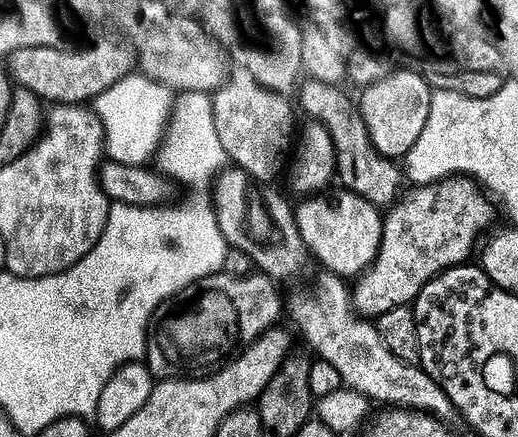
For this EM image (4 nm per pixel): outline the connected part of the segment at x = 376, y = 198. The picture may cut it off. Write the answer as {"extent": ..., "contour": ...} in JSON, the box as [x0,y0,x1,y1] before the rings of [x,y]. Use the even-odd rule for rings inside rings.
{"extent":[297,80,403,209],"contour":[[[304,80],[297,91],[299,103],[310,120],[321,123],[330,133],[336,153],[336,174],[346,190],[365,198],[380,209],[390,208],[403,191],[403,173],[400,166],[382,157],[372,145],[366,123],[358,104],[340,86]],[[399,166],[399,169],[398,167]]]}

